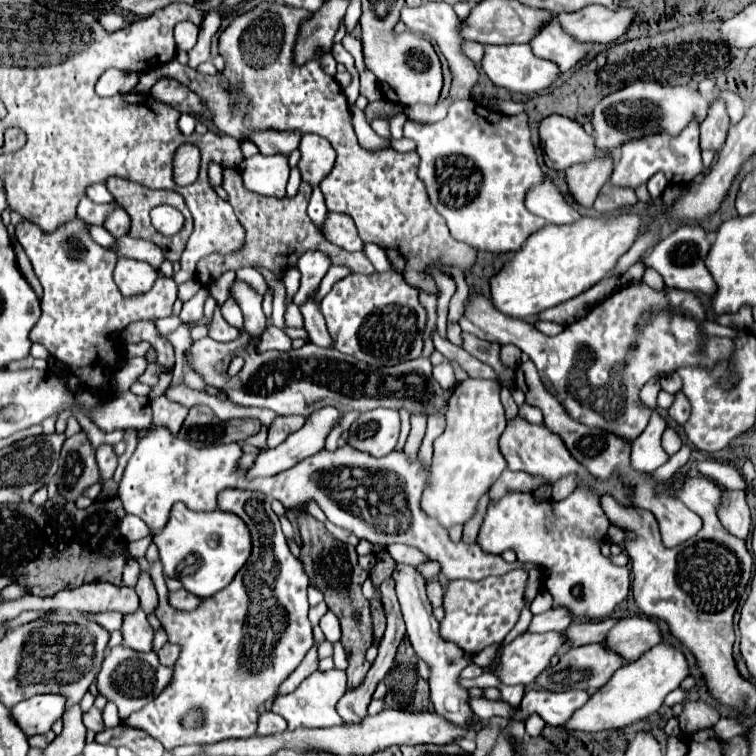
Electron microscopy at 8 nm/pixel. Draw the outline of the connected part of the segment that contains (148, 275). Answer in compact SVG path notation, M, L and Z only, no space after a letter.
M120 258L116 262L114 280L124 296L136 296L148 292L158 278L156 268L152 268L148 262L138 262L130 258Z

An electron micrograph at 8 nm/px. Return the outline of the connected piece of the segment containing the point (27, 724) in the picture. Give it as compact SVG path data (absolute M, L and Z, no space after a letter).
M58 694L32 696L10 708L10 716L20 726L20 730L24 730L26 736L44 734L58 718L62 718L64 704L66 700Z

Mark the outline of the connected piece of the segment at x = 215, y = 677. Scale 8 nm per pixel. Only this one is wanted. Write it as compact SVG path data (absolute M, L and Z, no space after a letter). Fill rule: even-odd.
M226 488L218 494L218 508L228 510L244 520L252 534L252 554L248 562L240 568L236 578L218 594L200 602L200 606L192 612L176 610L168 604L166 592L168 589L160 561L150 563L150 575L158 593L158 608L156 618L168 632L168 642L178 644L182 648L180 658L174 666L172 684L158 694L148 706L130 714L122 720L126 728L138 728L158 740L166 750L184 746L184 744L214 744L224 738L250 738L256 734L258 726L258 706L264 704L278 692L278 686L298 668L306 652L314 646L312 624L308 620L308 576L302 568L302 562L290 552L286 538L282 534L278 516L270 508L272 498L254 490ZM192 710L202 714L202 724L198 728L182 726L182 718Z

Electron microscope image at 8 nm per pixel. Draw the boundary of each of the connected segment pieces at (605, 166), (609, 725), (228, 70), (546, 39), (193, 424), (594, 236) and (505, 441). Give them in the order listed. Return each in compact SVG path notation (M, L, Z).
M594 160L588 164L576 164L566 170L566 184L576 204L582 208L592 208L600 188L608 182L612 174L612 160Z
M658 644L638 660L628 662L620 670L616 670L610 682L604 684L600 690L596 690L588 698L588 702L580 706L580 710L576 710L576 714L572 714L572 718L562 728L580 732L626 728L628 724L644 720L646 716L654 714L662 706L666 694L676 690L686 676L688 676L688 662L684 654L670 644Z
M260 2L256 8L236 16L230 26L222 30L218 38L218 54L226 62L222 76L202 76L174 58L156 70L138 74L134 92L148 94L160 74L170 74L204 96L216 114L214 126L236 140L242 140L252 130L298 130L302 134L312 132L326 138L336 150L334 168L320 186L328 210L352 216L362 242L382 246L392 270L400 272L410 286L438 296L430 268L444 272L444 266L458 266L466 272L476 264L476 250L456 242L444 218L440 218L436 208L428 202L426 186L416 176L418 154L400 154L394 148L376 152L364 150L354 134L348 102L340 84L328 76L316 60L294 66L292 52L298 28L308 14L308 10L294 6Z
M546 22L540 26L530 42L530 48L538 58L556 62L562 72L574 70L588 54L588 48L566 34L556 22Z
M192 406L184 426L178 432L178 438L190 440L194 446L212 446L212 444L228 444L250 438L260 430L260 422L256 420L236 420L222 422L212 414L208 406Z
M622 212L620 216L584 216L570 226L546 224L502 266L490 280L492 306L510 318L538 316L600 282L612 272L620 254L624 254L640 234L640 216Z
M516 418L506 426L504 434L500 436L500 450L502 450L510 470L522 470L532 476L540 476L540 478L544 478L544 484L554 484L556 480L564 478L568 474L576 474L578 482L580 482L588 474L584 470L584 466L580 466L568 454L568 448L564 446L564 442L560 442L558 434L552 434L546 426L536 426L536 424L524 422L522 418Z

